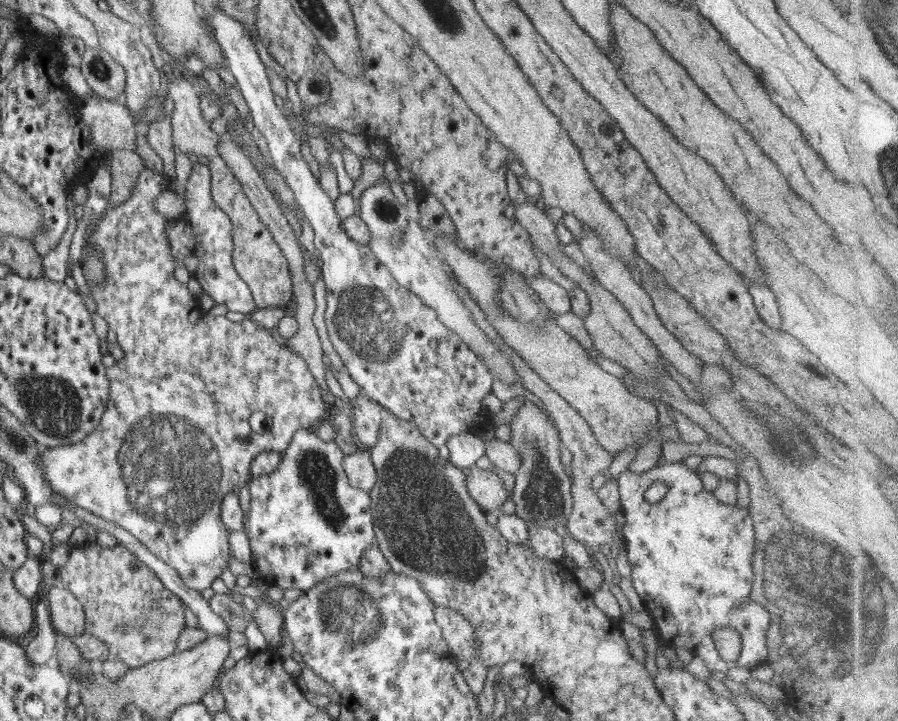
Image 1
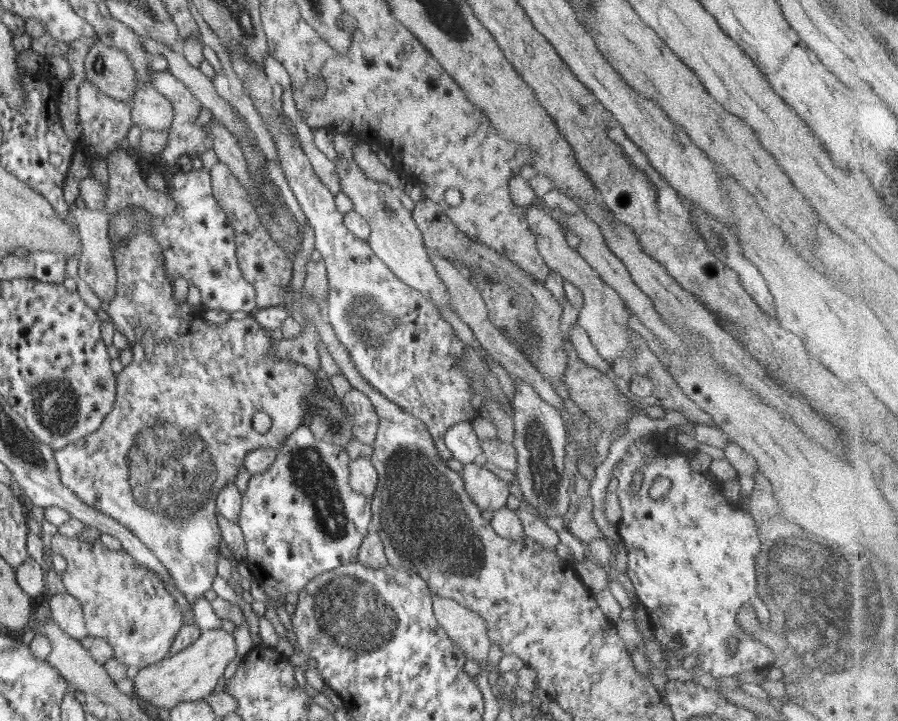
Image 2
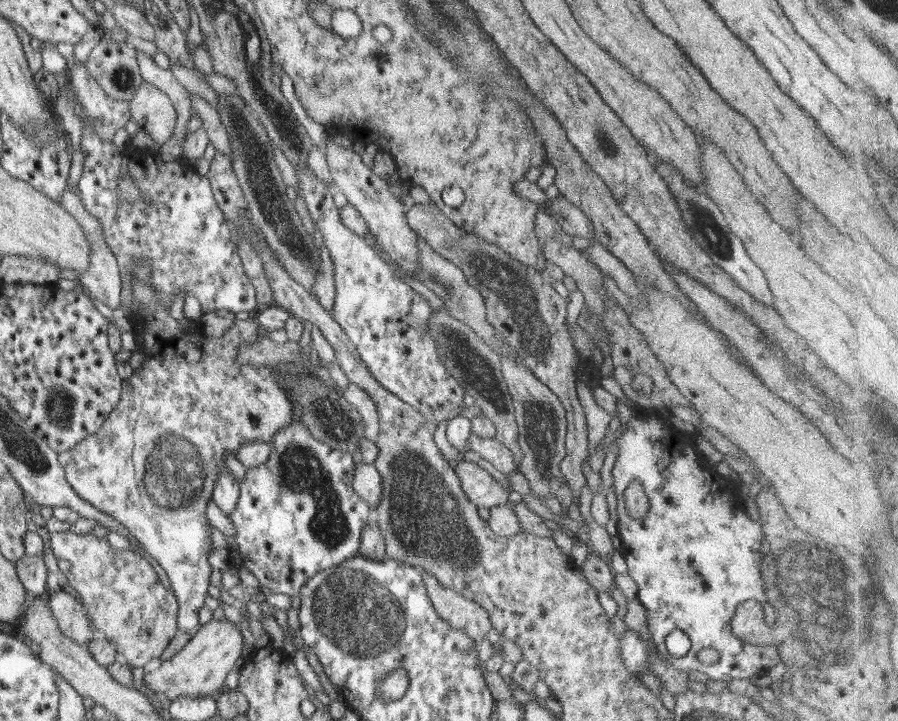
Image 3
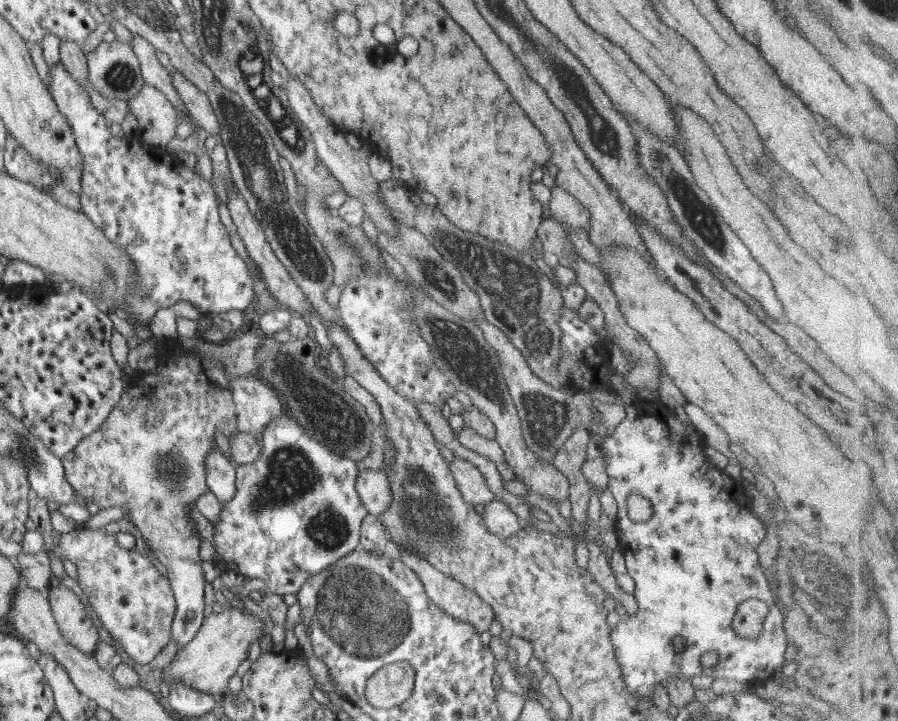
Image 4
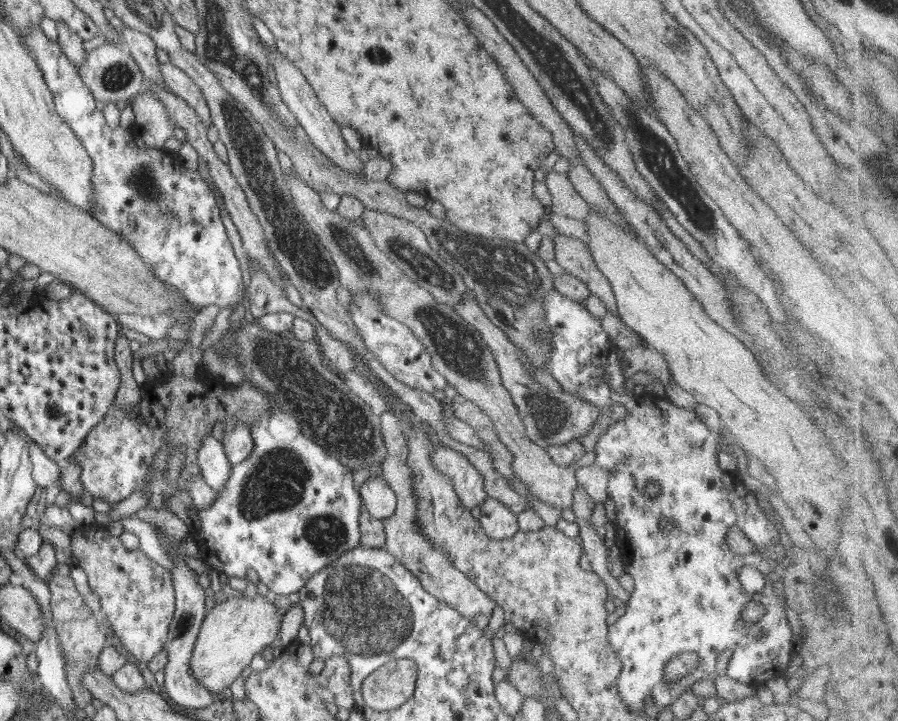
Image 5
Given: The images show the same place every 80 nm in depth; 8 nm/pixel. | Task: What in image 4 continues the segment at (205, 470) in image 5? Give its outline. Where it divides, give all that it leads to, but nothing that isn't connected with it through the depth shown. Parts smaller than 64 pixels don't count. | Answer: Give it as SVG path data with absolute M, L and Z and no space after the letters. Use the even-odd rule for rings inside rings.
M214 448L205 460L206 484L220 504L226 504L235 493L235 465Z

